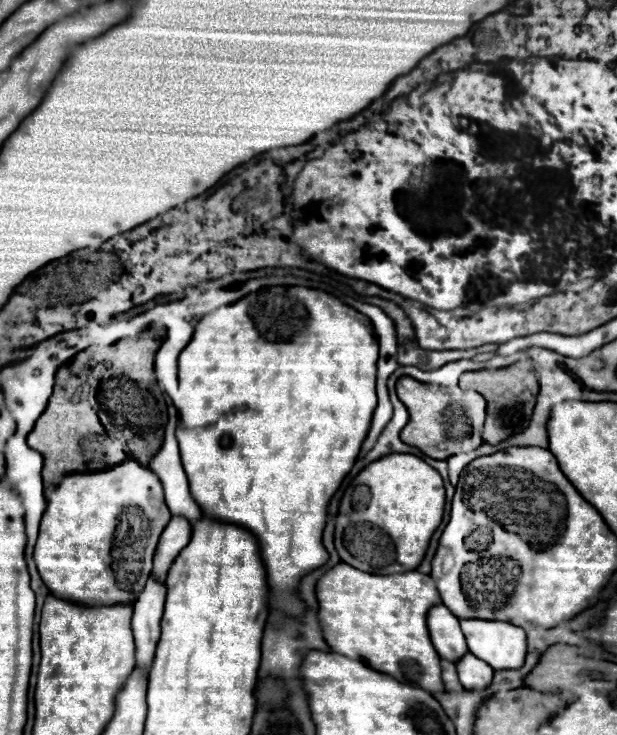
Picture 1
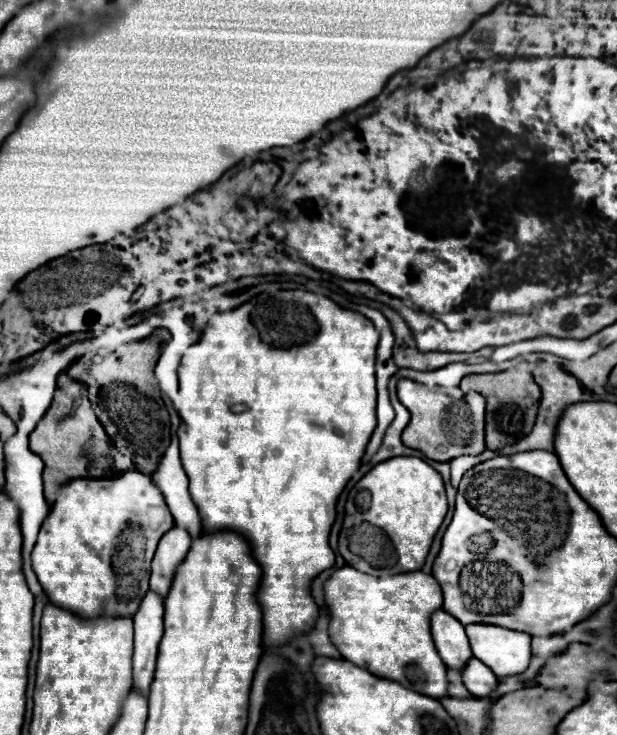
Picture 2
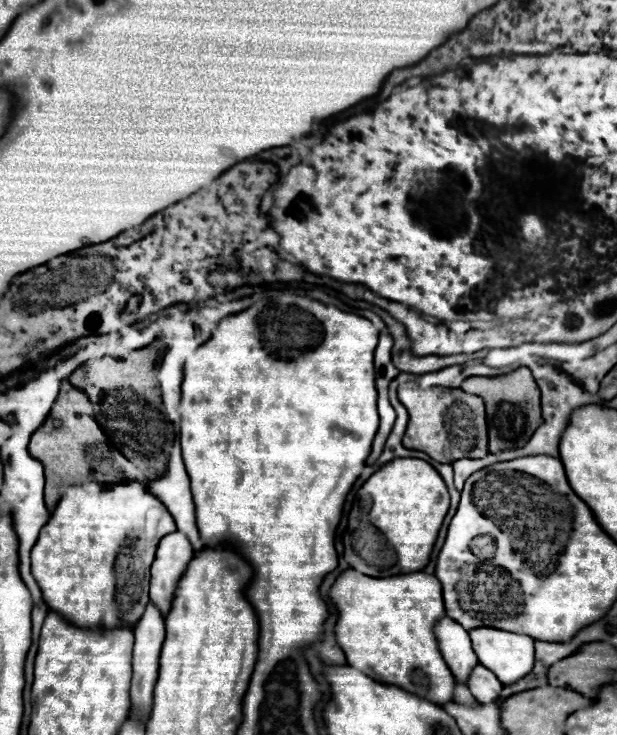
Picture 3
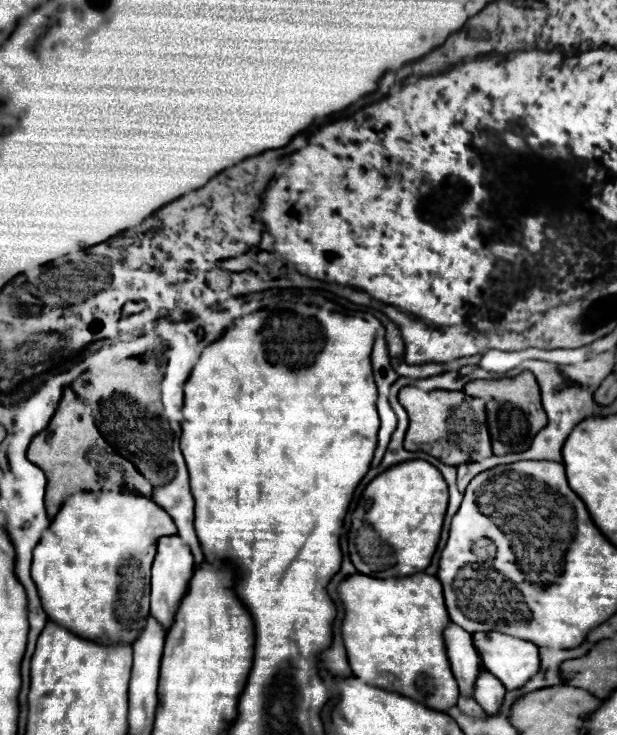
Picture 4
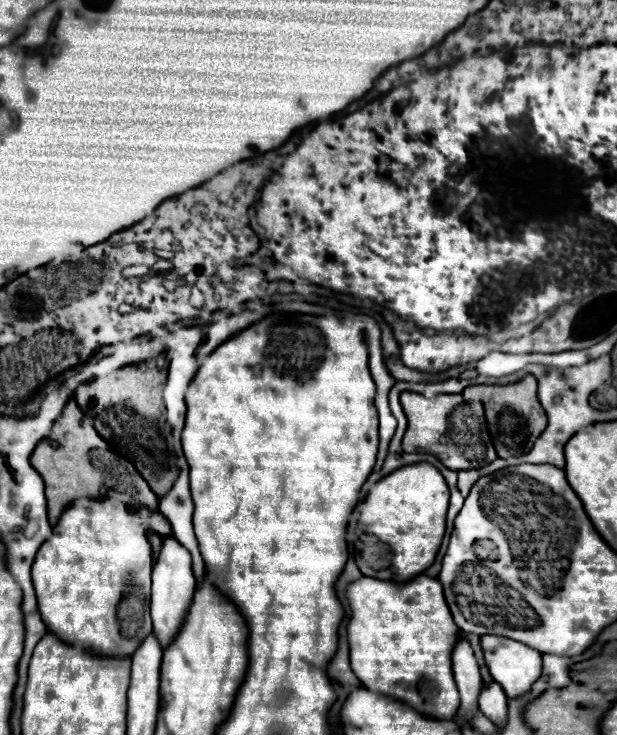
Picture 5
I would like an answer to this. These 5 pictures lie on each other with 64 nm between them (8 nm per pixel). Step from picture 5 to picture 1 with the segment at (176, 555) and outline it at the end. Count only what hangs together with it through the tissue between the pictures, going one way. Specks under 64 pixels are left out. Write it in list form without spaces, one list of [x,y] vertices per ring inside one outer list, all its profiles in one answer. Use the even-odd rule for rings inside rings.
[[[172,514],[168,526],[164,528],[160,542],[156,546],[156,554],[154,554],[154,576],[164,582],[168,576],[168,568],[174,562],[176,554],[180,554],[180,550],[188,544],[190,538],[190,526],[188,520],[182,516]]]

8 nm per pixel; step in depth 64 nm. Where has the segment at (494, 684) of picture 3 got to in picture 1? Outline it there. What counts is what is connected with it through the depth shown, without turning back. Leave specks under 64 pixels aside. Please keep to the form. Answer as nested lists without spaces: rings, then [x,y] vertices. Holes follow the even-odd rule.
[[[466,652],[464,658],[456,662],[456,670],[460,684],[468,686],[468,690],[484,690],[486,686],[490,686],[494,674],[494,670],[486,662],[482,662],[470,652]]]

